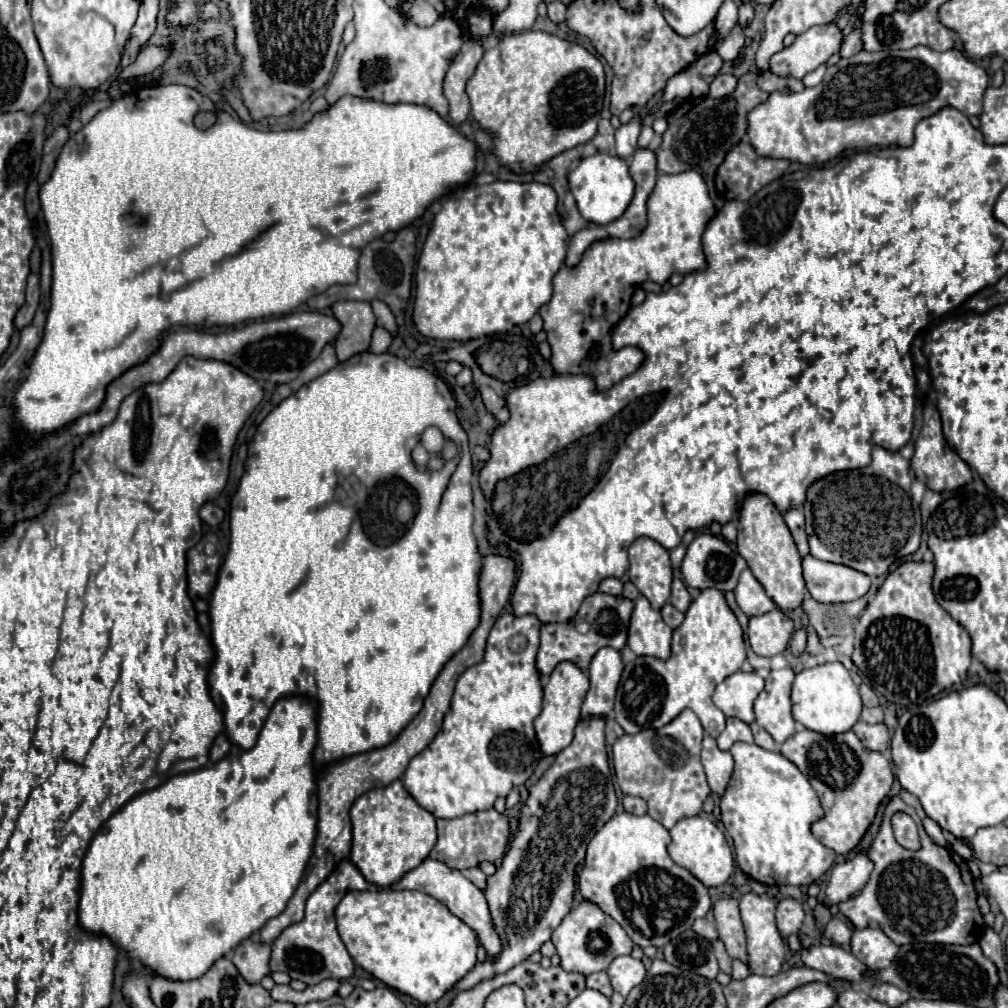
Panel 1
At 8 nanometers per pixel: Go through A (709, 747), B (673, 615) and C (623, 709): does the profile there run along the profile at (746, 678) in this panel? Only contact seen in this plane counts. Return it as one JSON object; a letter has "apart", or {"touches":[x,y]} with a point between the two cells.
{"A":"apart","B":"apart","C":{"touches":[713,692]}}

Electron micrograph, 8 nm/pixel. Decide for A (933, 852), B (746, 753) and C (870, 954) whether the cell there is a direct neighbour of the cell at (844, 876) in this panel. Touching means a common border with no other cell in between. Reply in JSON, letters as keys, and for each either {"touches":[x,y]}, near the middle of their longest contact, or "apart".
{"A":{"touches":[867,880]},"B":{"touches":[832,865]},"C":"apart"}

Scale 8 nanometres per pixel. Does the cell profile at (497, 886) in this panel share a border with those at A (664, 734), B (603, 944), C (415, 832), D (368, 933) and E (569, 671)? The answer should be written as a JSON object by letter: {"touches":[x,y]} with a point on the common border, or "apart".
{"A":{"touches":[611,764]},"B":{"touches":[558,925]},"C":"apart","D":{"touches":[463,976]},"E":{"touches":[571,740]}}

